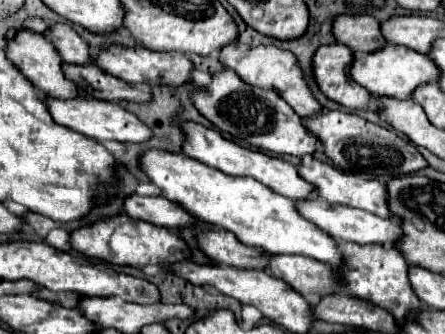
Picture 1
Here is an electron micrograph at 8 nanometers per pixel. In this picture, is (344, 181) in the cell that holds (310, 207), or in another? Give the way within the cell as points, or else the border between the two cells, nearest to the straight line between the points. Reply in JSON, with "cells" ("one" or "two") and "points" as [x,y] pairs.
{"cells":"two","points":[[313,196],[323,198],[323,200],[327,200],[331,204],[342,204],[343,206],[351,206],[351,208],[366,210],[381,218],[393,218]]}

